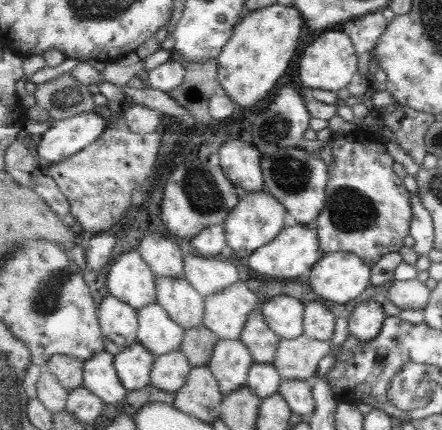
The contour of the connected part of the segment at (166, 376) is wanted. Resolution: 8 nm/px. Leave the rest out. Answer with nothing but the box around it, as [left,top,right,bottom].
[152,350,191,393]

